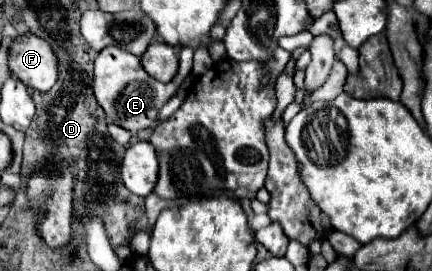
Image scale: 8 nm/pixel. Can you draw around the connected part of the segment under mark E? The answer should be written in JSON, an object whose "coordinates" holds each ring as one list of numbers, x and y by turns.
{"coordinates":[[106,46,94,64,94,96,98,100,98,104,104,108,108,120,112,124,118,124,126,130,130,130,132,134,144,128,152,128,158,120,160,108,178,92,182,80,192,71,192,54,194,50,190,46,184,46,179,54,179,70,178,74,172,78,172,82,162,84,156,82,154,78,150,78,150,74,142,68,140,58,118,48,118,46]]}

